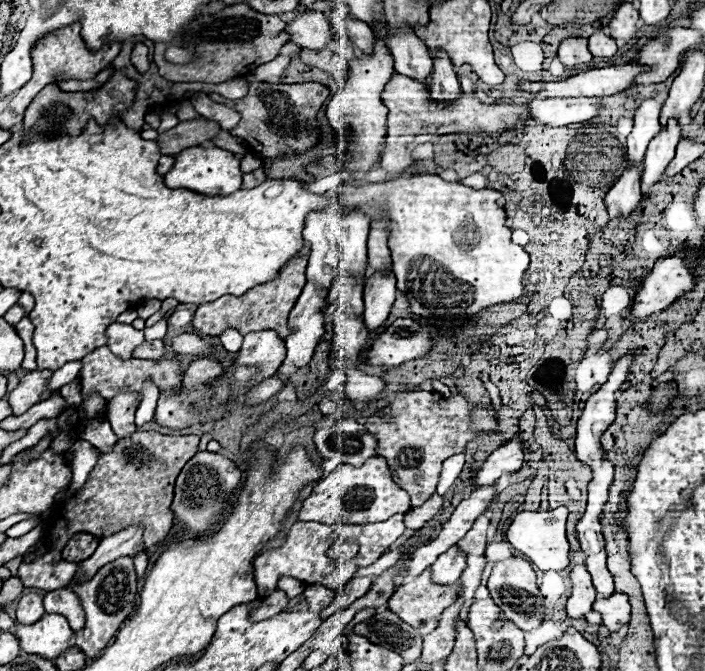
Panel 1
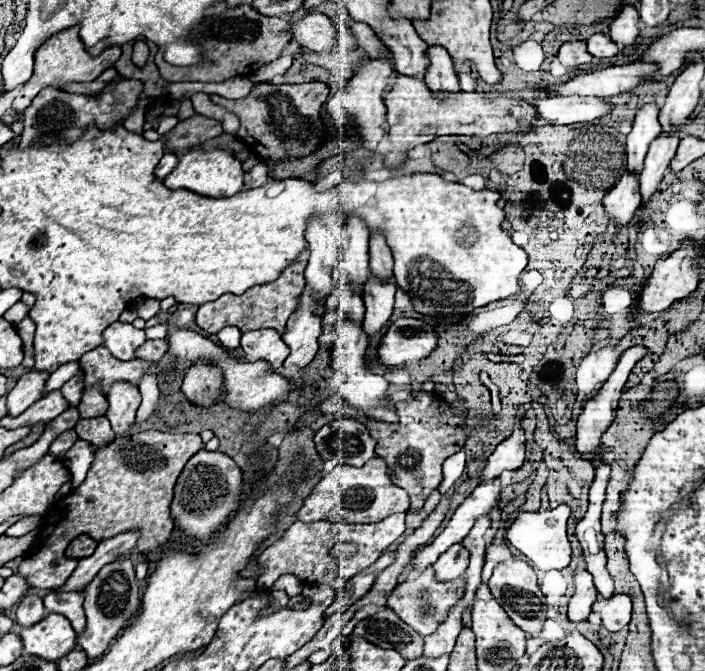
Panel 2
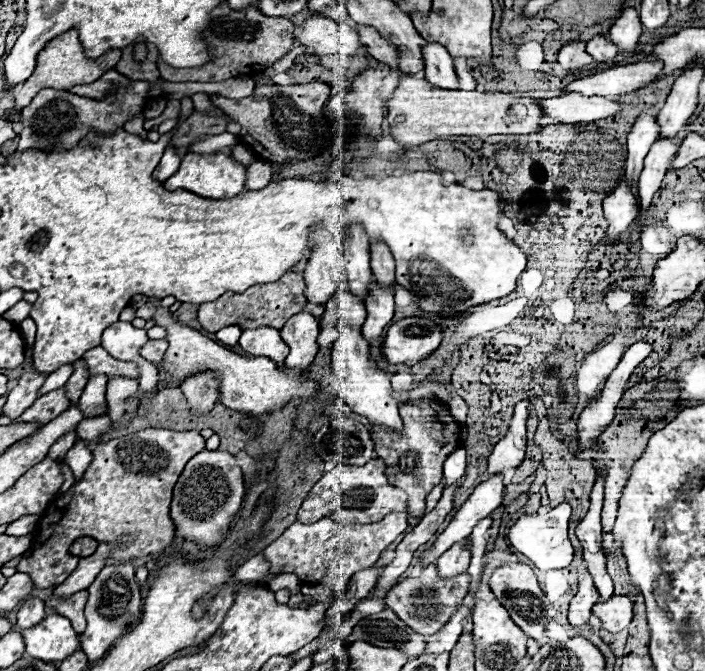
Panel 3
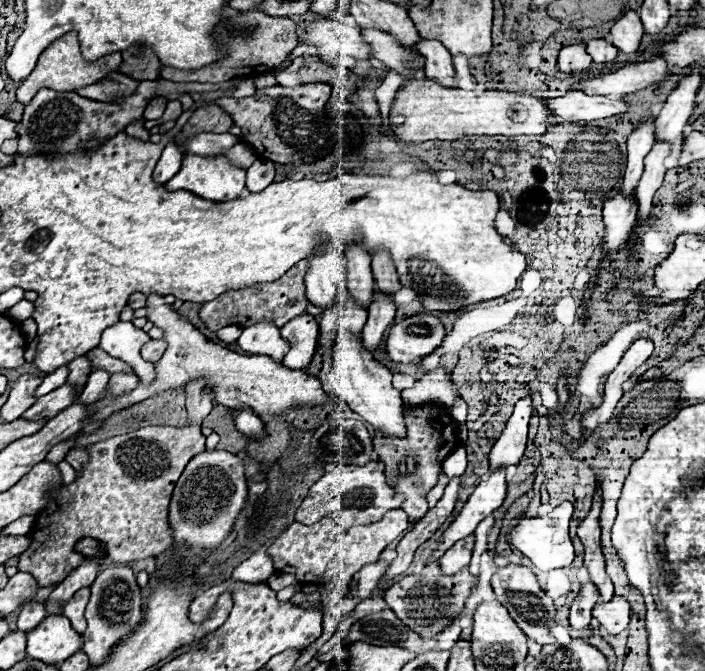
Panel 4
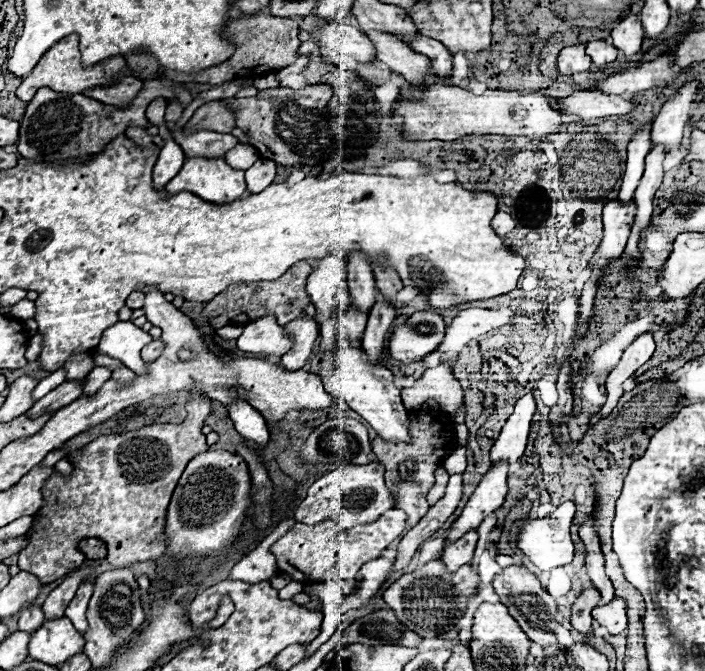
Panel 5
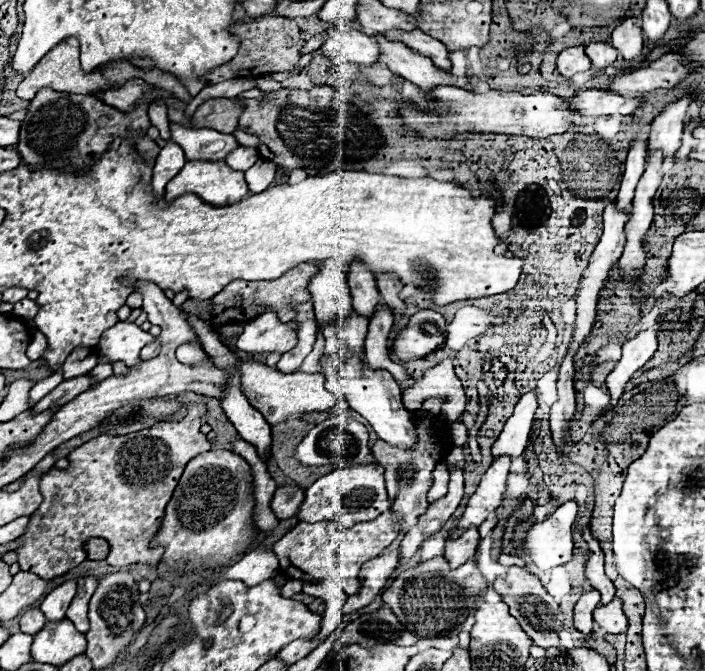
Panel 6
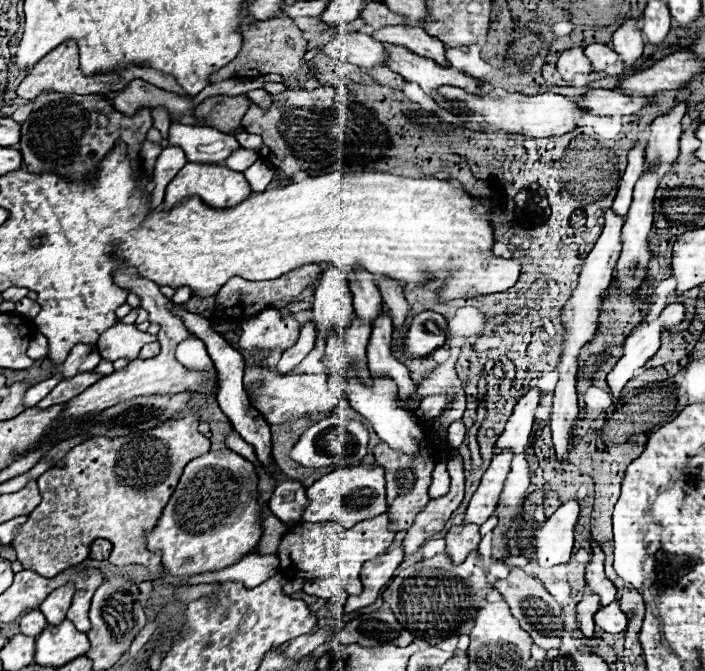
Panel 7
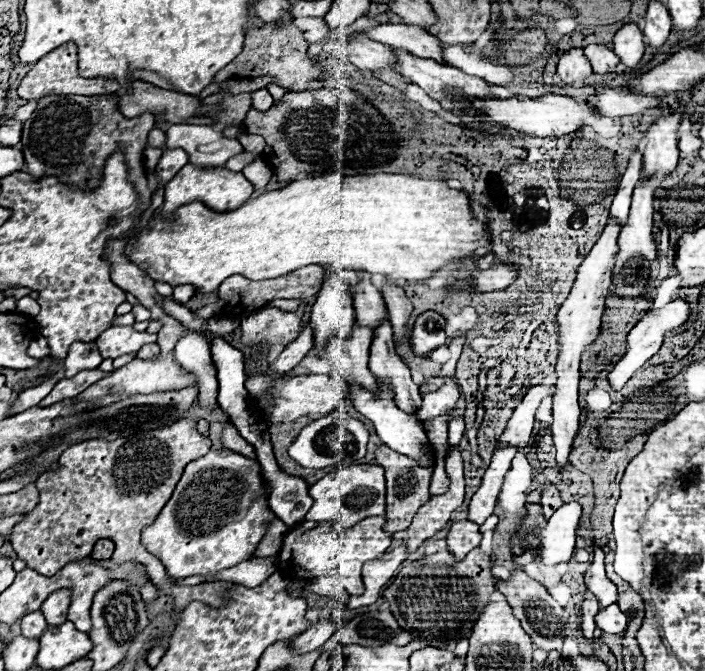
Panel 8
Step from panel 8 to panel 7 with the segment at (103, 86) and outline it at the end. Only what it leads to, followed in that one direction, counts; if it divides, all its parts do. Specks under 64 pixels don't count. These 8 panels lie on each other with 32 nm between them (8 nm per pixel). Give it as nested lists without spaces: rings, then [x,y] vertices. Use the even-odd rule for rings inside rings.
[[[68,40],[68,42],[60,44],[58,48],[54,48],[50,54],[46,54],[28,72],[28,76],[18,86],[18,96],[26,98],[26,100],[34,100],[34,98],[38,98],[38,94],[48,92],[48,90],[50,92],[62,92],[62,94],[82,94],[82,96],[88,96],[88,94],[108,94],[108,92],[114,92],[114,90],[122,90],[124,84],[128,84],[134,78],[142,78],[142,74],[146,74],[146,68],[128,66],[122,76],[120,74],[98,74],[98,76],[86,78],[86,76],[82,76],[80,66],[78,66],[78,46],[76,46],[74,40]]]

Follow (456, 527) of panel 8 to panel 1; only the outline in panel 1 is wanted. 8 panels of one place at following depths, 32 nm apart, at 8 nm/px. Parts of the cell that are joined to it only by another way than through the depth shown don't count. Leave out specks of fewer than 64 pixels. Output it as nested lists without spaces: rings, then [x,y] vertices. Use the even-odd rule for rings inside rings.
[[[452,546],[430,568],[432,568],[432,580],[436,584],[452,584],[460,578],[462,570],[466,568],[466,554],[458,546]]]

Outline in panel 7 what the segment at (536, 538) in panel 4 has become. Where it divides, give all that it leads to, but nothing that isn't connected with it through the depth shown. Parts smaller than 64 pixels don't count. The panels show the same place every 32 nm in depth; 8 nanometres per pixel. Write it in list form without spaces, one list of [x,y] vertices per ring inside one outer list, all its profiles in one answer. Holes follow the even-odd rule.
[[[570,500],[562,504],[546,522],[544,526],[538,526],[532,534],[534,538],[534,550],[532,560],[540,566],[556,566],[564,564],[572,556],[574,548],[574,526],[580,516],[578,502]]]

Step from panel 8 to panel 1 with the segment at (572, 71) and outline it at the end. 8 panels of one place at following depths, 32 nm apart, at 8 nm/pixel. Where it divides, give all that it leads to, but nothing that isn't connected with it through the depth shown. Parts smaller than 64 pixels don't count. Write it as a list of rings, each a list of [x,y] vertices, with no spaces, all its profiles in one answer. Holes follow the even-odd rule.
[[[570,38],[560,44],[558,58],[564,66],[578,66],[590,62],[594,56],[588,52],[588,40],[586,38]]]

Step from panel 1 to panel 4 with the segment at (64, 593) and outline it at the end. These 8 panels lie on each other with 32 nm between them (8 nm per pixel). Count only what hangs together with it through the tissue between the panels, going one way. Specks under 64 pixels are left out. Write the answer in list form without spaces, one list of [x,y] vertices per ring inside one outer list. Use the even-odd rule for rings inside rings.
[[[82,588],[82,590],[78,590],[78,594],[74,594],[72,600],[66,602],[66,608],[64,608],[64,616],[70,618],[74,630],[80,632],[80,634],[86,630],[84,610],[86,610],[88,598],[90,598],[90,588]]]

